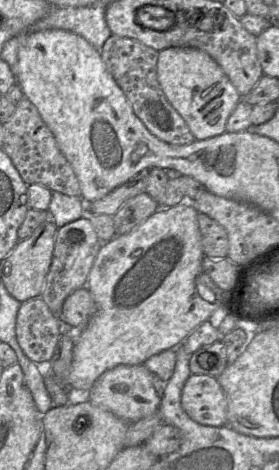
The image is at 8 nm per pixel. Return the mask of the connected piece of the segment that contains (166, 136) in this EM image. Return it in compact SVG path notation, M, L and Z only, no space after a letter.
M111 35L104 43L101 57L108 71L124 92L134 113L145 127L163 142L172 145L187 145L195 140L188 125L174 109L162 91L157 78L159 51L136 39Z

